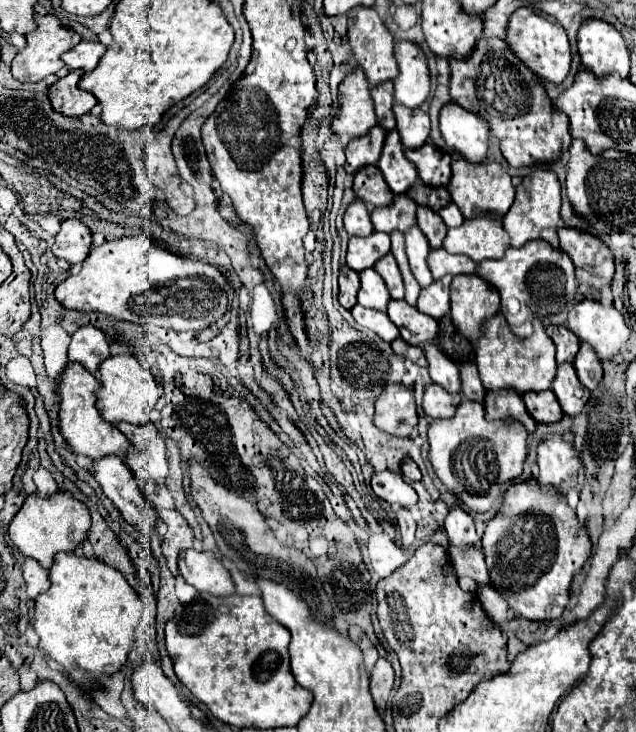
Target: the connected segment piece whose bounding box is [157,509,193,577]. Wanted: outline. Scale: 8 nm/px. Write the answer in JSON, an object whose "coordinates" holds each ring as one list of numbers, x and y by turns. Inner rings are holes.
{"coordinates":[[157,509,157,513,159,513,159,519,165,525,161,551,163,551,163,557,167,559,167,565,171,569,173,577,177,577,179,575,179,569,177,569,179,553,193,547,193,531,189,529,185,519,175,509,169,509,169,511]]}

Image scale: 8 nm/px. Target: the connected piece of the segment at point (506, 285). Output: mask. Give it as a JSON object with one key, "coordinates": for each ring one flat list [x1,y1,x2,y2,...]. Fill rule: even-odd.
{"coordinates":[[531,241,531,245,519,249,507,249,505,257,499,261,481,261,477,263,477,275,497,287,501,293,501,313,509,321,509,327,515,335,527,337,531,333,533,319,545,319,549,315,559,313,563,307,575,301,575,267,573,261,561,251,551,249,545,241],[509,299,517,299,521,309,517,313,509,313]]}

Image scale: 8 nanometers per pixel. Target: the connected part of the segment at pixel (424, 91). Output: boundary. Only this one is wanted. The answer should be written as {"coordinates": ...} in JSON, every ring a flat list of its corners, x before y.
{"coordinates":[[411,41,395,43,395,57,399,63,399,75,395,77,395,101,417,109,429,95,429,67,427,57,419,45]]}

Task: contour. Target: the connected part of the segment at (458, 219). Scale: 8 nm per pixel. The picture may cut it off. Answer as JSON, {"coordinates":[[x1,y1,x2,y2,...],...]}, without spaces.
{"coordinates":[[451,201,451,205,443,207,443,209,439,211,439,215,443,217,443,221,445,221,447,227,457,227,457,225,463,223,463,215,461,215,459,207,457,207,453,201]]}

